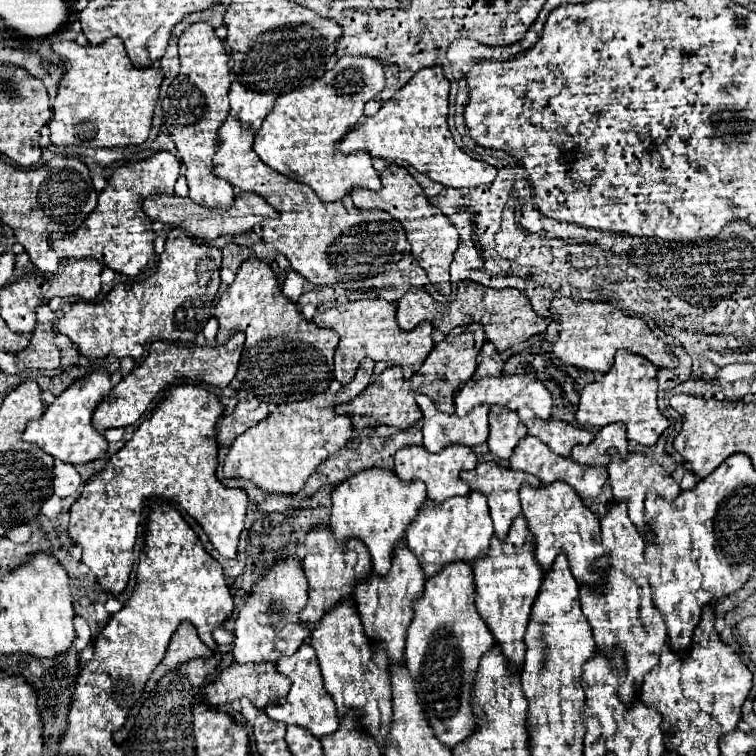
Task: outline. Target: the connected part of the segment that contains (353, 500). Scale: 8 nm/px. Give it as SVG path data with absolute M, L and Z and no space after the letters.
M370 468L366 472L350 476L346 482L334 488L330 530L340 544L346 544L350 538L364 542L364 546L372 556L374 572L380 578L384 578L390 570L394 548L404 540L406 530L420 512L424 500L426 500L426 486L420 480L402 482L390 470Z

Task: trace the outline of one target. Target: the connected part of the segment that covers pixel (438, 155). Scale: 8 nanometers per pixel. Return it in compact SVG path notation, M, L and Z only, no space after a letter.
M440 66L422 68L402 90L398 90L388 102L384 102L384 106L378 110L378 114L368 116L362 126L354 128L352 132L348 132L344 136L344 140L340 142L340 152L352 154L352 152L364 150L372 158L384 158L384 160L390 160L390 162L400 160L400 162L406 162L406 164L414 166L418 172L428 174L428 178L432 178L434 182L450 186L450 188L482 186L482 184L494 182L494 178L498 176L498 170L494 166L490 166L490 164L484 164L484 162L478 162L478 160L470 158L452 140L452 134L448 130L448 124L446 124L446 116L448 116L448 90L450 90L450 82L442 74Z

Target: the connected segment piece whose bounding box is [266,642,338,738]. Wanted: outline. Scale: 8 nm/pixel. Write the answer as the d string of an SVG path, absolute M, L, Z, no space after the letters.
M304 642L294 656L288 656L288 658L280 658L276 662L276 670L280 674L284 674L286 678L290 678L292 682L292 688L284 700L284 704L276 706L276 704L270 704L266 706L266 714L270 720L274 722L282 722L286 726L290 724L296 724L300 728L306 728L308 732L312 732L312 736L316 738L322 738L322 736L328 736L328 734L334 734L338 730L338 718L336 718L336 710L334 710L334 700L330 698L330 694L326 694L324 686L322 686L322 674L318 670L318 660L316 660L316 654L314 654L314 648Z

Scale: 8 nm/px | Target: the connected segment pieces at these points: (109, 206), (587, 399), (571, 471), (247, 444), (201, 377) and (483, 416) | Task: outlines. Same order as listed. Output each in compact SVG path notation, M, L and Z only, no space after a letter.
M158 152L148 160L130 164L130 166L122 166L118 170L114 170L114 174L110 176L106 188L100 192L98 196L98 204L92 210L90 218L86 218L86 222L68 238L64 240L56 240L54 244L56 250L62 254L62 258L68 260L98 260L102 266L112 268L118 274L130 276L130 278L140 278L148 266L154 262L154 228L152 228L152 220L142 212L142 200L152 196L152 194L174 194L174 184L180 176L180 162L170 154L170 152Z
M626 350L616 354L614 366L604 374L600 382L592 382L582 390L580 404L576 410L576 420L582 428L602 428L612 422L626 424L626 438L638 442L642 446L654 446L658 436L668 428L668 420L660 414L656 404L658 382L656 382L658 368L652 366L646 358L638 354L630 354Z
M526 436L518 448L514 448L514 454L510 458L510 468L512 470L520 470L520 472L530 472L534 474L544 486L550 486L552 482L566 482L570 484L576 494L582 498L582 500L588 500L588 498L596 498L600 492L602 492L602 486L604 482L608 480L608 472L604 466L580 466L576 464L572 458L562 458L558 454L554 454L552 450L548 450L548 446L544 442L540 442L538 438L534 436Z
M370 358L362 360L360 368L356 370L354 380L350 382L350 392L346 394L342 388L342 392L338 394L318 394L300 402L290 402L290 404L280 404L272 414L268 414L258 426L246 430L244 434L240 434L232 446L230 452L224 460L224 476L226 478L240 478L240 480L250 480L254 482L260 490L270 492L270 494L298 494L298 490L302 490L302 486L308 482L310 474L314 474L314 470L330 456L336 454L342 446L348 444L350 440L350 418L342 418L334 414L334 406L348 402L350 398L356 398L368 384L372 378L372 368L374 362Z
M234 334L226 344L222 346L178 346L174 342L152 342L148 348L148 354L142 358L142 362L122 378L118 386L112 388L112 392L100 402L92 416L92 426L96 430L108 430L108 428L124 428L134 424L148 408L148 404L168 386L188 382L188 384L202 384L202 386L214 386L214 388L226 388L236 376L240 354L244 346L244 334Z
M418 394L416 402L422 410L422 434L424 448L428 452L440 452L450 444L462 444L476 448L486 444L488 438L488 408L478 406L466 416L442 414L436 410L432 398Z

